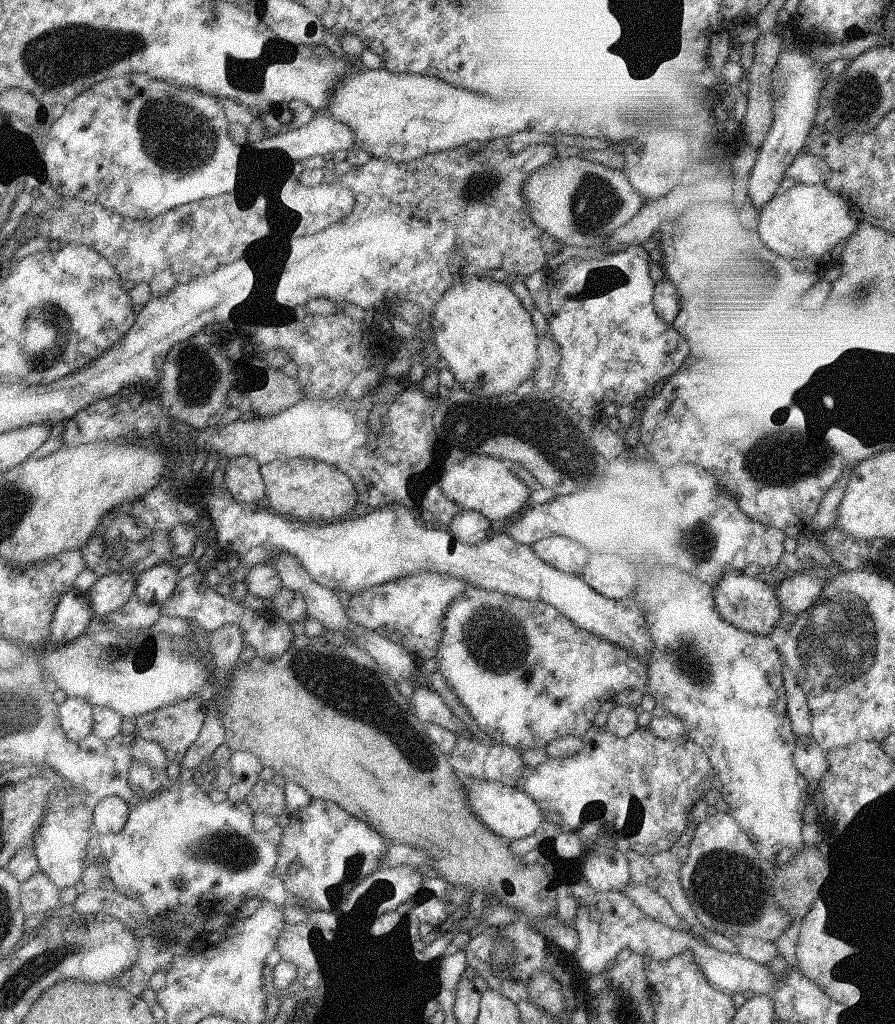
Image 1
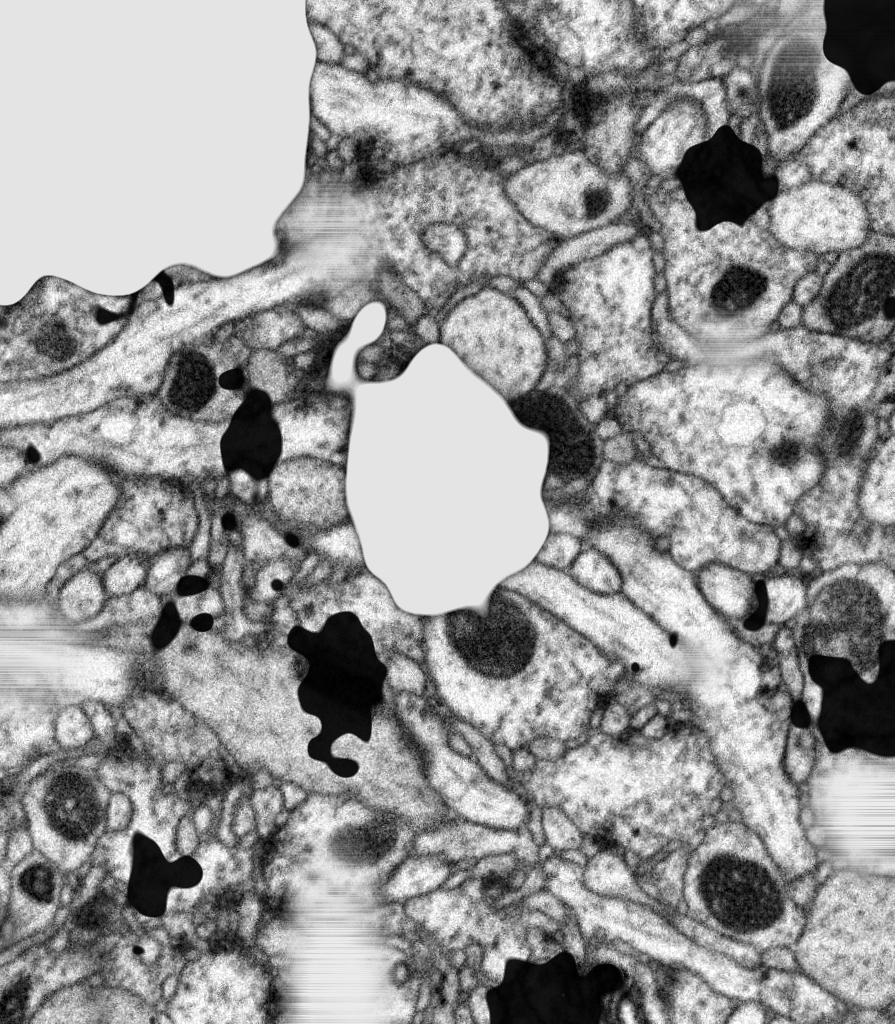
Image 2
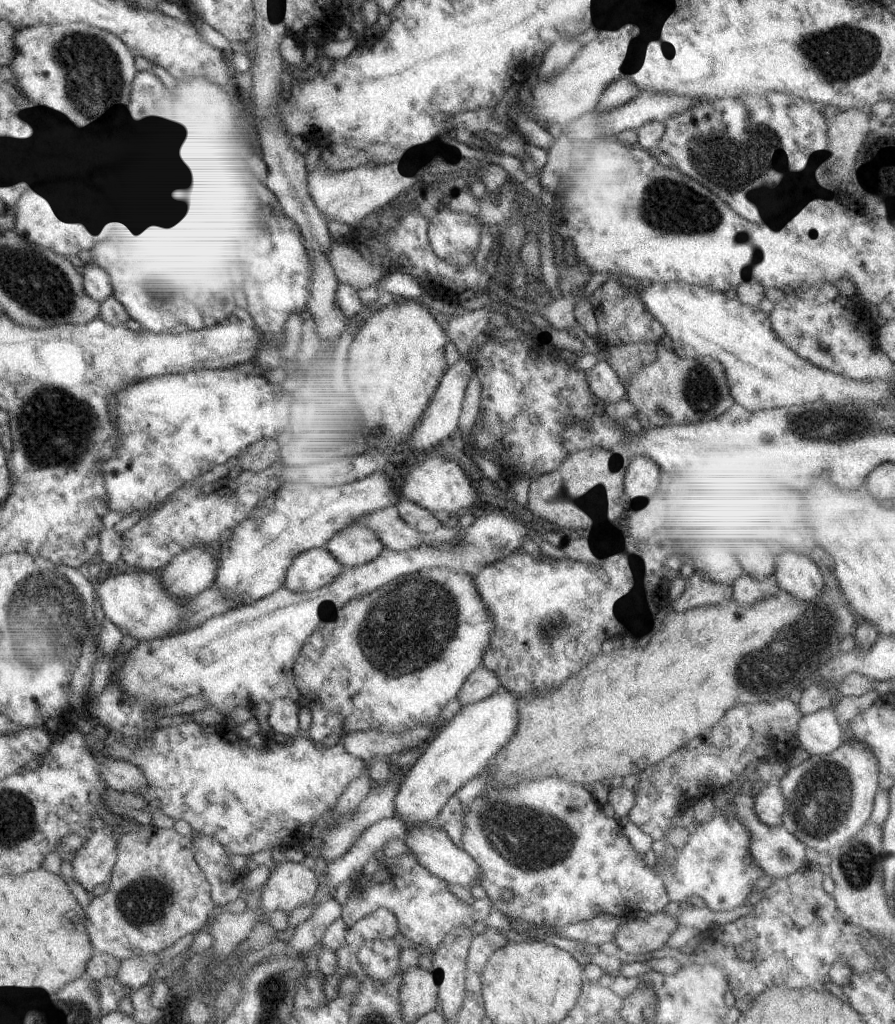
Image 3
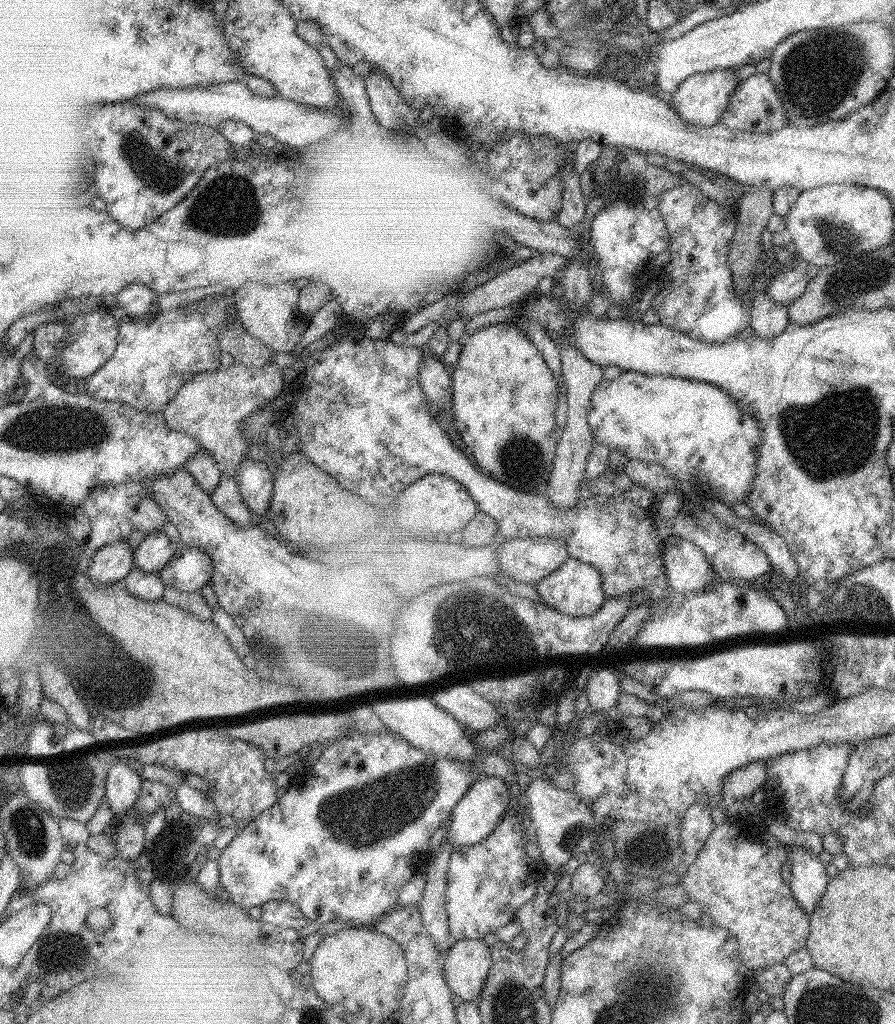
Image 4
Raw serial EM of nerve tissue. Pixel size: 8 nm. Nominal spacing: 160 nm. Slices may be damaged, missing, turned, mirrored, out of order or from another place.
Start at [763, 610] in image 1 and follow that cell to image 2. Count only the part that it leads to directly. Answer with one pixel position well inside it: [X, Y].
[730, 593]

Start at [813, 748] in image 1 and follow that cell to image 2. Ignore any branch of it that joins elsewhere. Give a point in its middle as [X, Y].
[799, 756]

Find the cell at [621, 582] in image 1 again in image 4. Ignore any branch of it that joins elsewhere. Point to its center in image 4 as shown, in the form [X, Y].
[576, 589]

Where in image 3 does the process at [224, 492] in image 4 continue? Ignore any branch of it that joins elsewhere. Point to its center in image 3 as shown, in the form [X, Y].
[650, 517]

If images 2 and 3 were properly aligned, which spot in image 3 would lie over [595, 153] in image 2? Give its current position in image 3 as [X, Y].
[299, 153]

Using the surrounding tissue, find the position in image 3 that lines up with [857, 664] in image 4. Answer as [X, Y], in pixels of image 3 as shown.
[34, 685]

